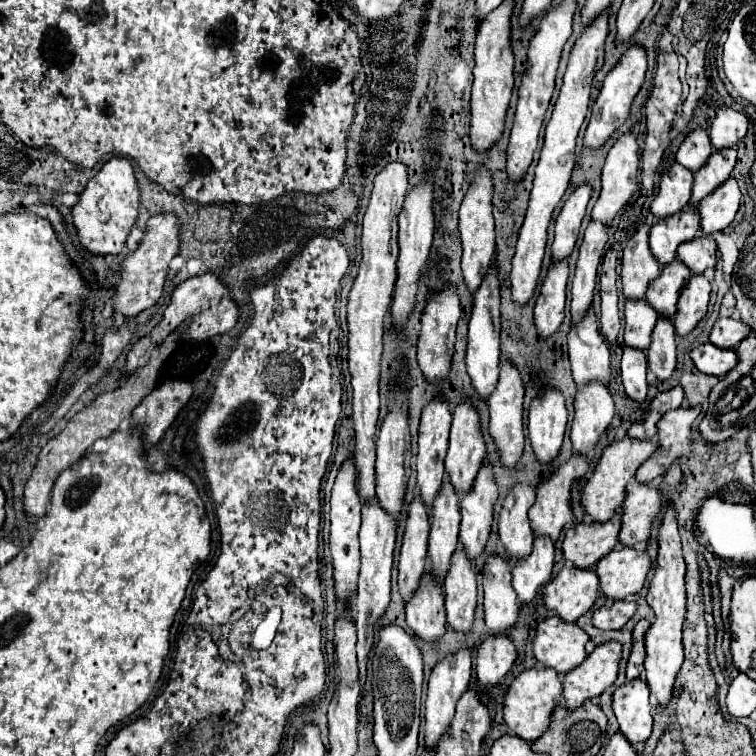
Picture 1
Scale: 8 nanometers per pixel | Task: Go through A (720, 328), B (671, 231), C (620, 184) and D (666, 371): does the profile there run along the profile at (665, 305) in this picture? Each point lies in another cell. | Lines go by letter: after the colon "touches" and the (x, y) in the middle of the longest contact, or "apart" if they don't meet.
A: apart
B: touches (669, 263)
C: apart
D: touches (665, 316)

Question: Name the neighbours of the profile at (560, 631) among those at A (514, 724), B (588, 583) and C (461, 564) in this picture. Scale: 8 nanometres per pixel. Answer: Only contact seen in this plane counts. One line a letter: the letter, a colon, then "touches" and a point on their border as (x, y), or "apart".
A: touches (550, 668)
B: touches (561, 619)
C: apart

